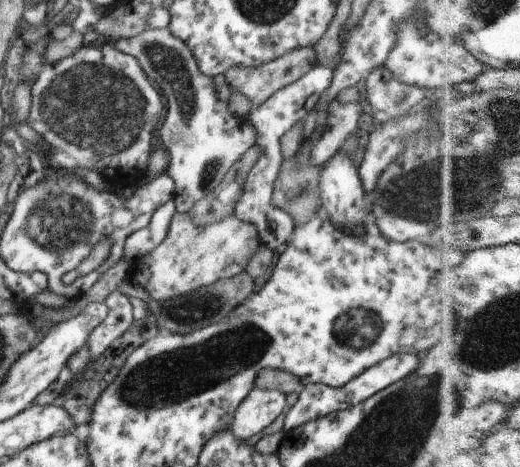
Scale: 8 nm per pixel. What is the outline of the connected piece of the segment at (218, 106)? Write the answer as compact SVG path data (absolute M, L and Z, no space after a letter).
M159 28L159 29L147 29L142 34L136 35L132 38L119 38L118 40L111 39L111 37L105 37L101 34L98 34L95 30L90 31L88 34L84 35L82 45L89 46L97 46L100 48L100 45L107 40L112 41L112 46L115 46L117 49L120 49L123 53L132 55L137 59L139 65L145 70L147 77L159 88L162 92L163 98L165 99L166 113L165 113L165 121L161 124L161 129L159 129L159 135L161 135L161 141L163 141L163 145L165 145L165 149L167 151L167 160L168 166L166 167L166 173L171 176L171 179L174 181L174 202L177 205L177 208L180 211L188 212L191 208L194 207L195 203L197 203L201 198L204 198L206 194L211 194L212 191L227 177L227 171L230 167L236 163L236 161L253 145L256 143L258 138L257 130L251 125L251 122L247 119L247 117L235 117L229 112L229 104L227 100L222 100L218 98L217 90L214 84L214 78L211 76L205 75L198 66L196 57L193 55L193 52L189 49L189 46L178 37L175 37L171 30L167 28Z

